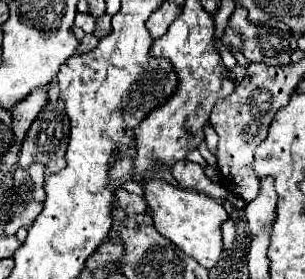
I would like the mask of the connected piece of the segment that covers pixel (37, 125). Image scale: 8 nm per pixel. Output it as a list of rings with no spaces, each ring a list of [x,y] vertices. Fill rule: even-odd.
[[[63,102],[45,104],[21,144],[19,166],[29,168],[33,162],[65,156],[69,144],[69,120],[63,112]]]

